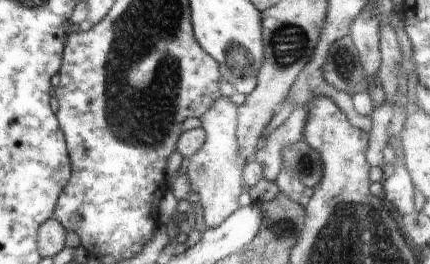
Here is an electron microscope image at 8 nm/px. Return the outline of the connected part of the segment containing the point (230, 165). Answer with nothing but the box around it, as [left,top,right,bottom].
[187,95,244,228]

